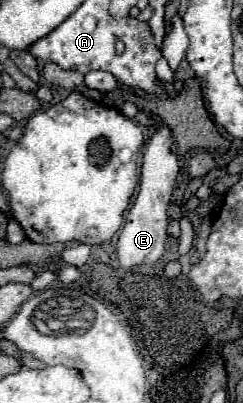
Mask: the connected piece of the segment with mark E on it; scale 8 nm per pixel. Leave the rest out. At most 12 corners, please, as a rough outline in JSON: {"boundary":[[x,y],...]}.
{"boundary":[[173,136],[145,146],[135,204],[117,240],[121,268],[165,252],[179,174]]}

